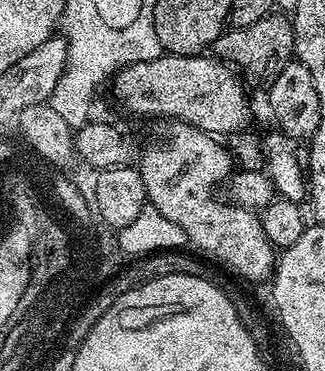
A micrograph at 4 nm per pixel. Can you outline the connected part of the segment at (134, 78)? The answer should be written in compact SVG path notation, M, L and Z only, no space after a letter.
M163 54L151 62L135 62L134 64L128 64L126 68L120 69L120 71L112 77L111 85L112 84L114 98L117 99L118 102L133 116L166 116L166 121L190 124L191 126L195 126L199 130L208 132L218 138L225 138L232 133L242 131L242 129L248 125L245 123L249 120L249 100L245 97L244 86L246 87L246 85L243 83L242 77L238 75L230 65L226 64L225 61L216 59L209 54L198 54L196 56L171 56Z

